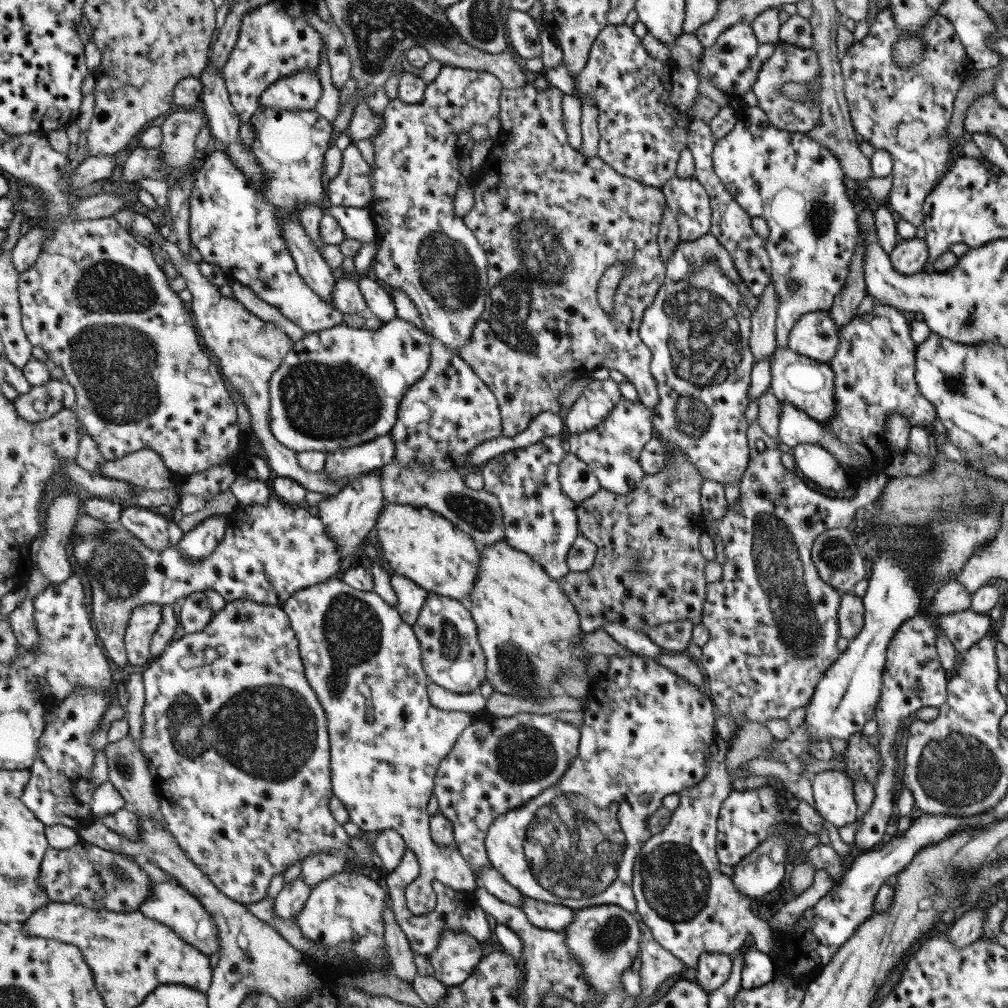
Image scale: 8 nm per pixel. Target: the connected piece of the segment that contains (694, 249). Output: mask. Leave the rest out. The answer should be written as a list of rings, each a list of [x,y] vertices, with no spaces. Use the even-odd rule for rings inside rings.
[[[704,234],[691,242],[677,241],[673,252],[667,257],[664,264],[664,277],[666,281],[681,282],[689,276],[701,272],[701,268],[707,264],[707,260],[713,260],[719,266],[719,274],[731,282],[737,292],[741,294],[743,306],[747,306],[750,314],[759,306],[759,298],[747,291],[747,286],[741,281],[739,273],[735,271],[735,265],[727,251],[719,244],[712,234]]]

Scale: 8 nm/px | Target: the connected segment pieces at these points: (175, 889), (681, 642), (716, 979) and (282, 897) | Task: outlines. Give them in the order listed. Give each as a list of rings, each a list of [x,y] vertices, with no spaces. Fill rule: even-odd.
[[[178,883],[153,884],[153,890],[154,895],[141,905],[139,911],[161,924],[170,925],[183,940],[216,959],[220,952],[219,927],[201,900]]]
[[[688,620],[666,622],[651,628],[647,635],[663,652],[685,652],[692,626],[692,622]]]
[[[702,952],[694,967],[694,982],[706,993],[719,988],[729,976],[732,956],[718,952]]]
[[[299,876],[299,878],[287,884],[283,891],[276,896],[274,912],[280,918],[291,920],[305,908],[305,903],[311,893],[312,888]]]

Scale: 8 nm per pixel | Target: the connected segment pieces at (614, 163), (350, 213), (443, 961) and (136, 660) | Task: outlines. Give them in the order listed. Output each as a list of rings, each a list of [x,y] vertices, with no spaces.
[[[621,23],[617,25],[605,25],[599,31],[596,39],[592,42],[583,69],[575,74],[574,78],[577,79],[577,88],[579,88],[577,89],[577,96],[579,98],[591,97],[596,102],[598,110],[598,151],[596,157],[600,158],[605,164],[608,164],[617,174],[626,176],[628,179],[636,180],[645,186],[660,188],[662,184],[665,184],[674,175],[680,150],[686,147],[686,126],[693,120],[692,106],[694,102],[701,97],[700,94],[697,94],[697,75],[695,75],[695,72],[687,68],[677,68],[671,59],[663,61],[654,60],[645,52],[645,49],[642,47],[642,42],[634,35],[631,27]]]
[[[329,203],[326,209],[341,223],[348,238],[355,238],[364,244],[377,241],[378,230],[371,218],[370,208],[357,209]]]
[[[445,931],[437,950],[427,956],[434,969],[434,976],[447,987],[465,983],[486,954],[479,942],[465,931]]]
[[[162,604],[135,607],[126,634],[126,649],[130,665],[143,666],[153,661],[151,641],[163,620]]]

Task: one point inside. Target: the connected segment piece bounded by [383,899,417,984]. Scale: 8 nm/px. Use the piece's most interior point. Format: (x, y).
(403, 957)

